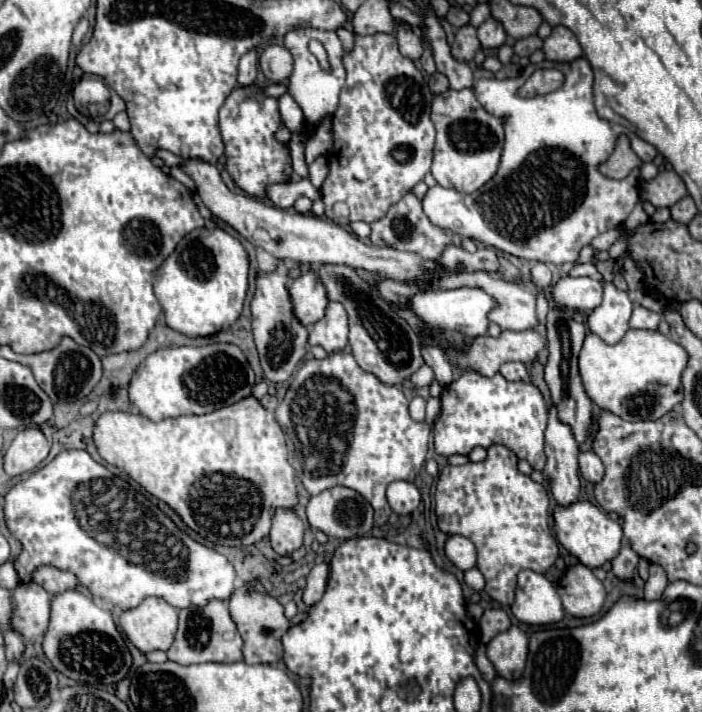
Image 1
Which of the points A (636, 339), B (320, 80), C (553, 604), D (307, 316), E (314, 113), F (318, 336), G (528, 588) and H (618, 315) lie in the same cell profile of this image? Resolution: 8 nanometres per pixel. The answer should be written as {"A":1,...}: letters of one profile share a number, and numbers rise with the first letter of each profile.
{"A":1,"B":2,"C":3,"D":4,"E":2,"F":5,"G":3,"H":6}

